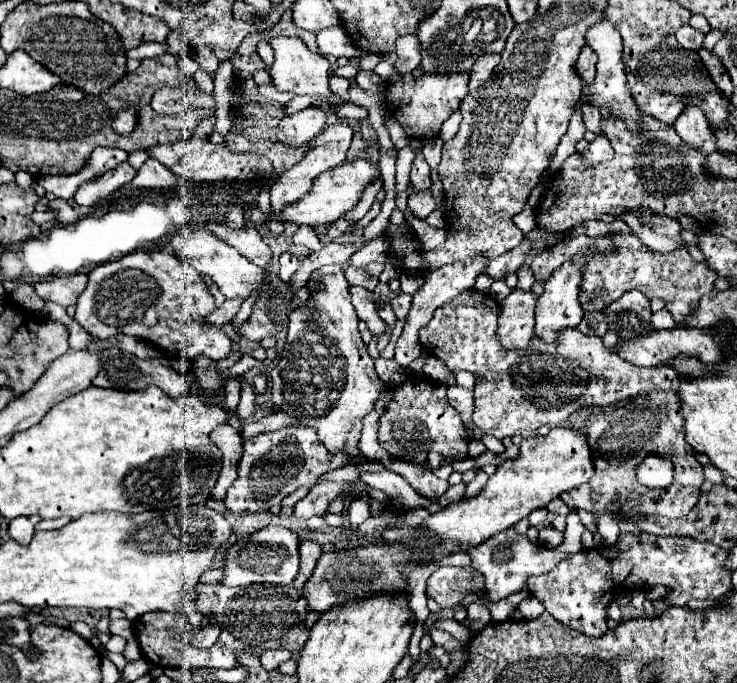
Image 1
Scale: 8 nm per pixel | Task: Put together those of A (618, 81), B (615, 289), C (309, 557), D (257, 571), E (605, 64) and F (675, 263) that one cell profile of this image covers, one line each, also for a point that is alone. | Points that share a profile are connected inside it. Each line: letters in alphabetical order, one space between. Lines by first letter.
A E
B F
C
D

